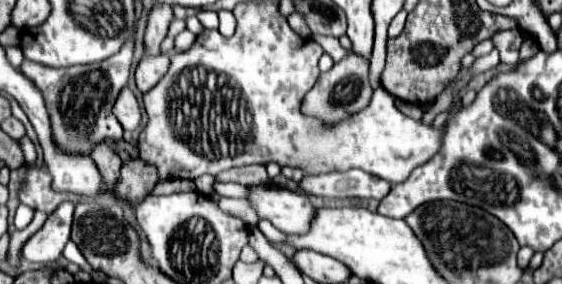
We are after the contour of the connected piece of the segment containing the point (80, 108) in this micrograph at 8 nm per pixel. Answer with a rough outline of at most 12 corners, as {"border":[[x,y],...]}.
{"border":[[134,33],[96,63],[24,61],[58,145],[88,153],[120,139],[112,113],[128,83]]}

